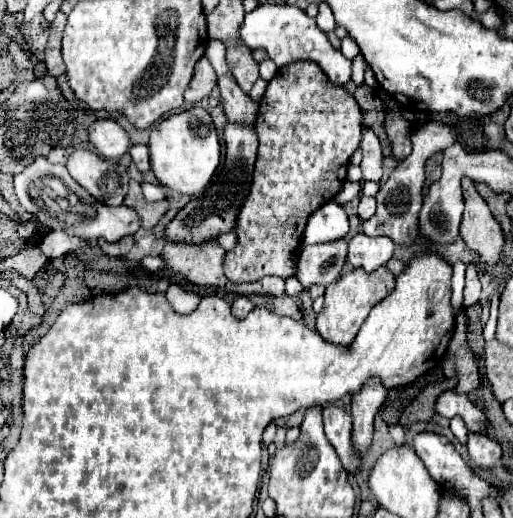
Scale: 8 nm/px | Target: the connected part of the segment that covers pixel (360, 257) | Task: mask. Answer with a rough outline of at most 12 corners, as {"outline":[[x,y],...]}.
{"outline":[[360,232],[350,240],[348,262],[372,272],[392,258],[388,236]]}

